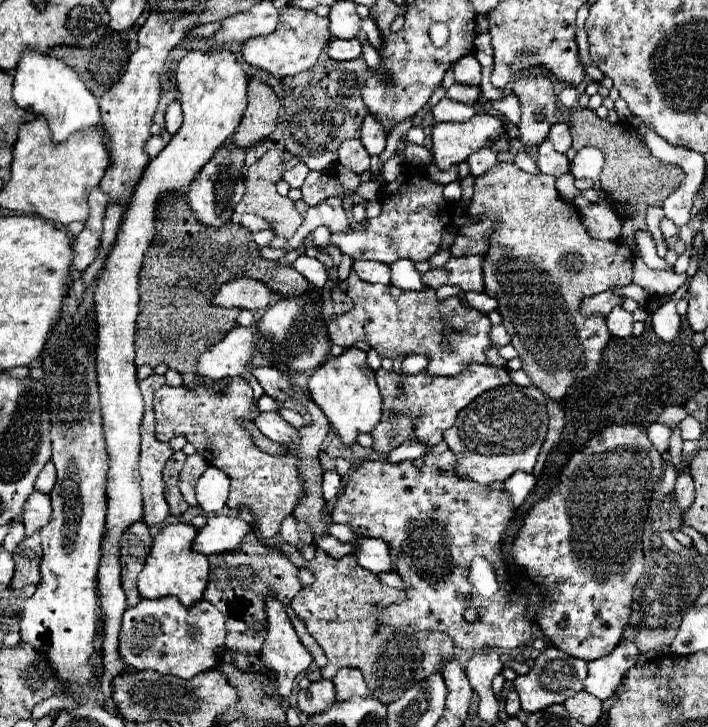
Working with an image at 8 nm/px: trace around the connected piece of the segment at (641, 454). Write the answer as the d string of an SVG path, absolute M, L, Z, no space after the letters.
M610 425L606 427L600 435L596 435L594 439L588 441L588 445L574 453L572 459L568 461L566 465L566 471L560 479L560 483L550 491L550 497L536 503L522 529L518 531L518 537L512 545L512 557L514 561L526 569L526 573L536 581L540 583L540 589L544 591L546 595L546 603L544 603L544 609L538 613L538 623L544 631L544 635L552 641L554 647L558 647L560 651L564 651L566 655L570 657L578 657L578 659L586 659L586 661L592 661L592 659L600 659L604 655L608 655L622 639L622 631L624 627L628 625L628 617L630 617L630 605L632 605L632 587L636 585L638 577L642 575L642 569L644 569L644 555L642 555L642 529L644 529L644 521L646 521L646 515L648 515L648 505L650 505L650 497L652 497L652 489L656 485L656 481L660 479L662 475L662 455L654 449L654 445L650 443L648 435L646 435L646 427L642 425Z

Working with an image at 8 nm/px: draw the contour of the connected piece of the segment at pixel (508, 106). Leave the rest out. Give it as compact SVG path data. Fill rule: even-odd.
M508 95L504 101L492 101L492 105L502 111L514 125L520 123L520 103L514 95Z

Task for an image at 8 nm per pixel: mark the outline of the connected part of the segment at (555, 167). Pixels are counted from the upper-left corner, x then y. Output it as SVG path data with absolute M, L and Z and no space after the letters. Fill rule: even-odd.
M544 139L538 145L538 169L552 177L560 177L570 171L570 161L566 159L564 153L558 153L548 141L550 139Z

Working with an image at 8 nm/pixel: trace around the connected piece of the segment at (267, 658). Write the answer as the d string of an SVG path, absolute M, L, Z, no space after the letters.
M268 599L266 601L266 613L268 613L268 635L266 635L260 659L262 659L264 667L270 669L276 675L276 679L278 679L278 689L276 689L278 695L288 697L292 693L294 679L312 665L312 655L304 649L304 645L296 637L296 631L290 625L290 619L288 619L288 615L284 611L284 605L280 605L276 599Z

